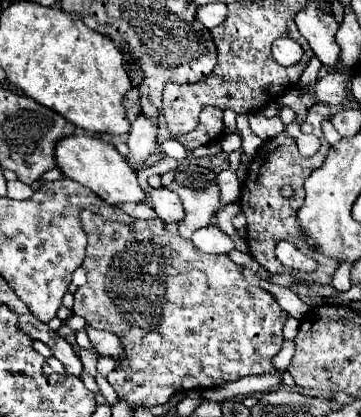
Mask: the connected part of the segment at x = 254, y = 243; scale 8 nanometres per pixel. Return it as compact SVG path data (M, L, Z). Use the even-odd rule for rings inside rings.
M314 105L310 111L308 111L308 117L306 121L302 123L302 133L312 133L316 135L320 141L322 141L322 147L316 155L312 157L302 157L298 153L298 147L296 147L296 141L290 139L288 135L280 133L278 137L266 141L260 151L256 153L256 157L252 159L250 167L248 167L248 177L246 181L242 183L242 193L240 193L240 205L242 205L242 211L246 213L248 217L248 227L246 227L246 243L248 243L248 249L252 253L252 257L262 265L266 267L268 271L272 271L273 274L286 274L294 277L300 277L300 279L308 279L308 281L316 281L316 283L322 283L322 285L330 285L330 279L332 279L332 273L336 271L338 267L338 261L330 259L330 257L324 257L322 253L310 249L306 245L306 239L300 231L300 225L296 221L296 213L298 209L302 207L305 198L304 181L306 177L322 167L326 155L328 155L328 149L330 149L330 143L324 139L322 135L322 121L326 119L326 115L332 115L332 109L328 105ZM282 185L292 185L296 195L294 199L284 199L280 195L280 187ZM278 241L290 241L294 245L300 247L300 251L304 255L310 255L316 263L318 263L318 271L312 273L294 272L293 270L284 267L282 263L276 261L276 253L274 253L274 247Z

